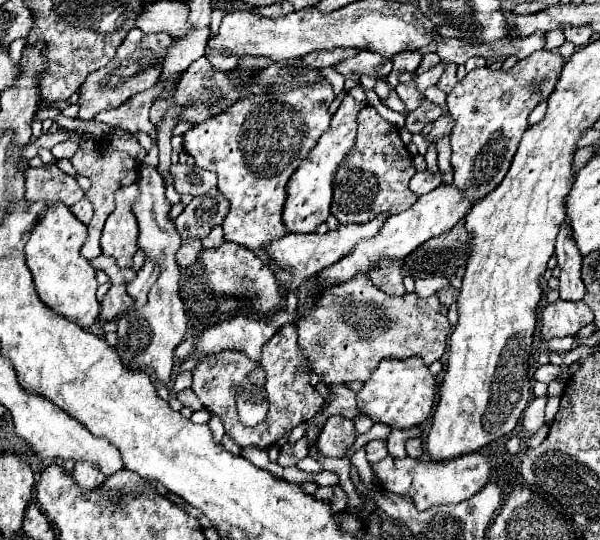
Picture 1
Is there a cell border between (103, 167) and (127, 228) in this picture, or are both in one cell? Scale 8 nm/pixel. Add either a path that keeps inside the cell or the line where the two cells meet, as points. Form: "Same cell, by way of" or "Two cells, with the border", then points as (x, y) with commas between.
Two cells, with the border (102, 254), (100, 239), (106, 219), (115, 209), (114, 193), (120, 187), (136, 183)

